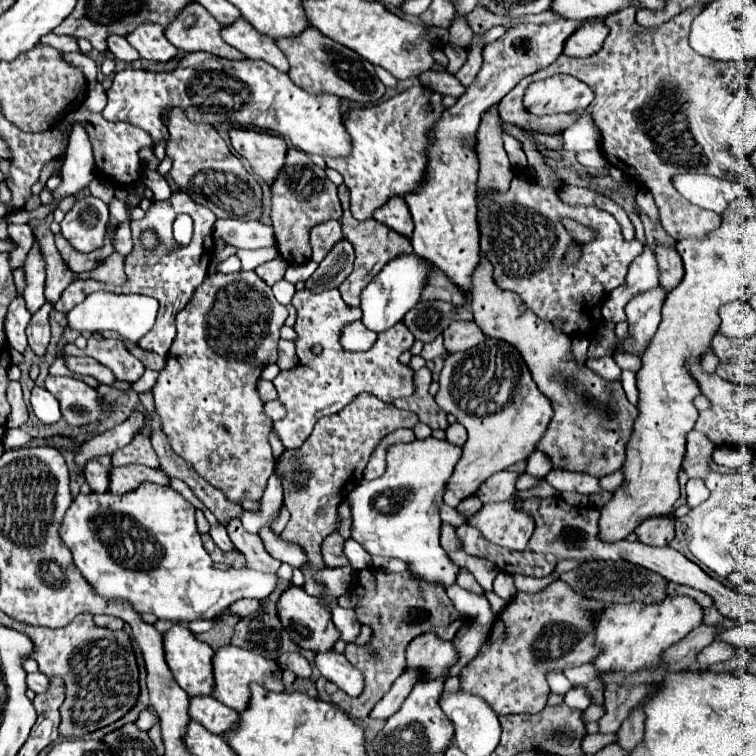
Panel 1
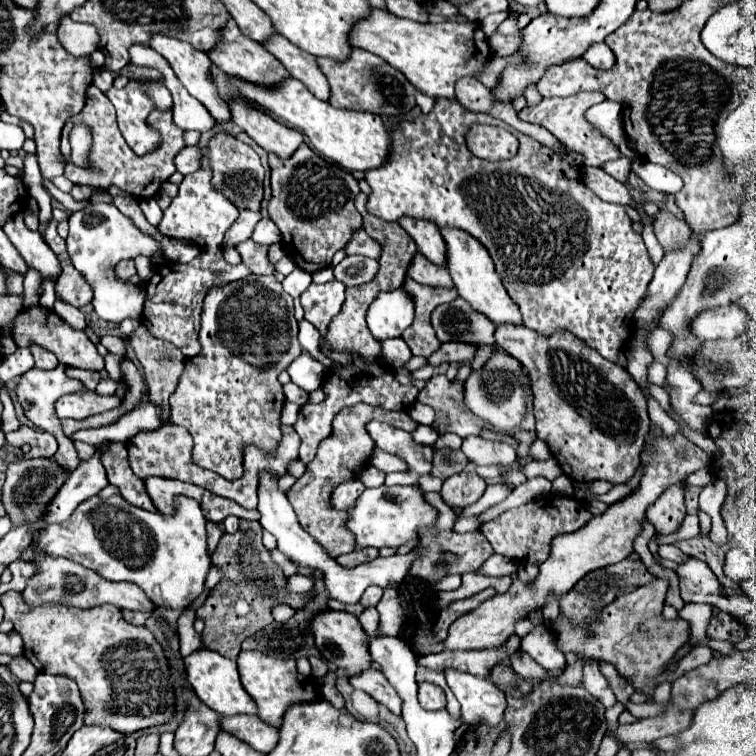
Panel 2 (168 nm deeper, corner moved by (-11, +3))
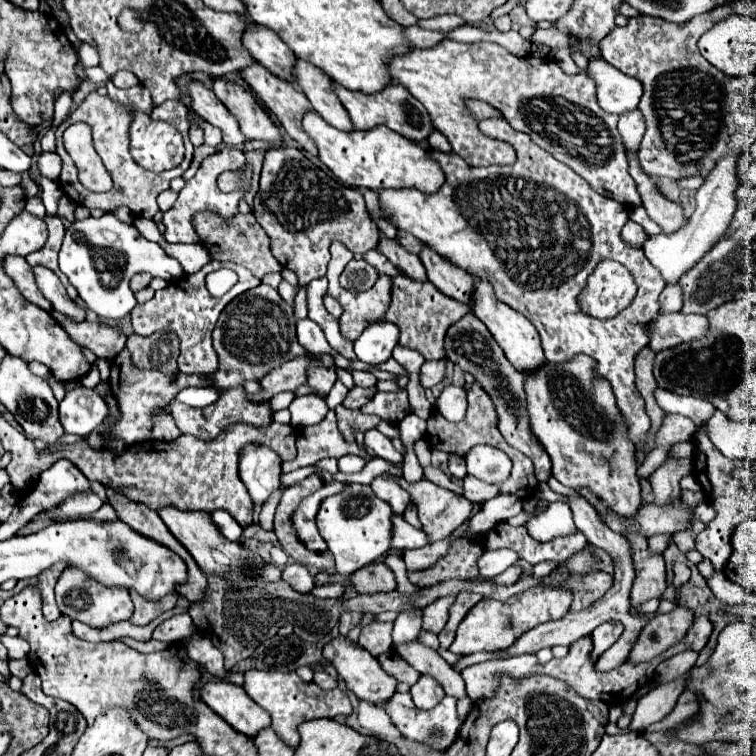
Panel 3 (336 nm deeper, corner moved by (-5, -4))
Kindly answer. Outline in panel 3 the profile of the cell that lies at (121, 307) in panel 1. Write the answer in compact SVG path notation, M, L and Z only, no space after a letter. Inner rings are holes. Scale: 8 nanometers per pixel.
M110 213L102 215L100 219L88 217L84 221L72 223L66 231L58 263L60 271L68 277L68 281L78 291L86 307L104 319L122 319L134 309L136 299L130 289L130 279L134 277L134 273L152 273L153 277L168 281L178 281L184 276L180 263L174 257L166 255L166 251L158 243L146 241L134 225L122 223ZM104 275L108 279L118 281L118 285L112 289L104 287Z

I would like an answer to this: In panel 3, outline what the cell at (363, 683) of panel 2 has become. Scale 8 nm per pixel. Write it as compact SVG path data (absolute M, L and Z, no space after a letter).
M394 693L394 697L384 705L386 713L392 717L392 723L400 729L400 733L412 741L420 741L434 751L446 751L456 739L458 739L458 729L462 727L462 721L458 719L456 713L456 699L454 697L444 697L440 705L436 705L430 711L422 711L414 705L412 697L408 693Z

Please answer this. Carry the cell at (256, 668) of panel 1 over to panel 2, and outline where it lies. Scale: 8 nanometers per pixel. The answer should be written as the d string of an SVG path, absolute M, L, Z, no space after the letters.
M242 650L238 654L238 674L240 674L240 682L244 686L244 690L254 698L256 702L256 710L258 716L272 724L278 726L282 722L282 716L286 712L286 708L294 702L310 702L316 700L316 684L314 680L306 680L306 678L298 678L298 670L296 670L296 660L280 660L280 658L272 658L266 656L258 650Z

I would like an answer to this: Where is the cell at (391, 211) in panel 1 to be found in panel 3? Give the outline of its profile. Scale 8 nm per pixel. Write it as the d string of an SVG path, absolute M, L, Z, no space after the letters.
M428 245L422 249L420 259L426 267L428 281L434 283L434 287L440 289L440 293L446 293L446 297L454 297L456 301L464 301L464 305L468 307L472 305L474 283L466 271L448 263L444 257L434 253Z

